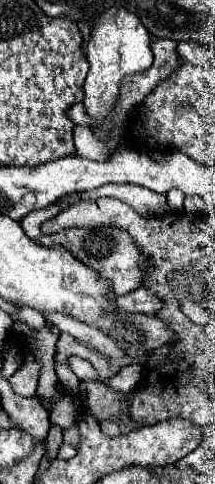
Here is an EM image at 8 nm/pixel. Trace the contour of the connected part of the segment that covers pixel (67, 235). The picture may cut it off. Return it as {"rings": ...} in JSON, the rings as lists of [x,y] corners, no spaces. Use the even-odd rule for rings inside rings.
{"rings":[[[52,203],[44,209],[36,209],[36,211],[30,211],[20,223],[22,223],[22,229],[26,231],[26,235],[42,245],[54,245],[54,243],[60,243],[62,247],[66,247],[68,251],[72,251],[72,255],[76,255],[76,259],[84,261],[86,265],[94,267],[100,275],[104,275],[106,279],[110,279],[112,283],[112,295],[126,295],[134,289],[138,289],[144,279],[146,279],[146,269],[148,269],[148,263],[144,259],[144,255],[140,253],[140,249],[136,247],[134,239],[130,237],[128,231],[124,229],[118,229],[118,227],[94,227],[94,229],[86,229],[86,227],[70,227],[70,229],[62,229],[58,233],[52,233],[52,235],[44,235],[40,231],[40,225],[42,221],[46,219],[46,215],[50,213],[58,213],[60,211],[60,203]]]}

